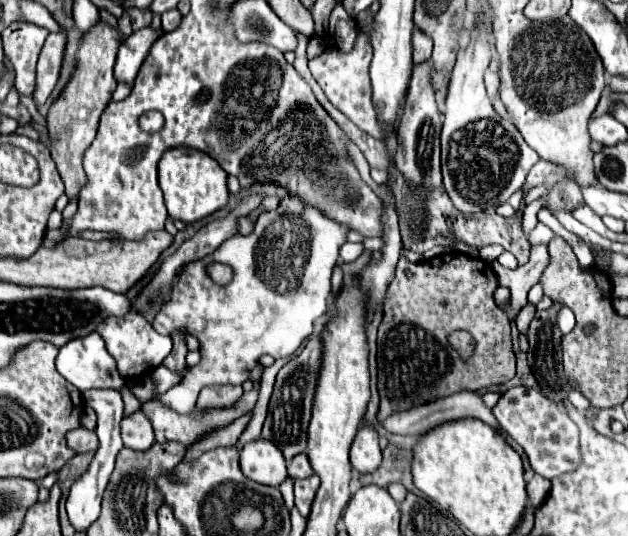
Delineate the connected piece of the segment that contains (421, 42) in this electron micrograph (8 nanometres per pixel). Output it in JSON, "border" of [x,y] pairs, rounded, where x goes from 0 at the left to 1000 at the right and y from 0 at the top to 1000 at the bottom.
{"border":[[[659,56],[656,63],[656,90],[659,90],[659,119],[682,116],[688,104],[688,78],[675,60]]]}

